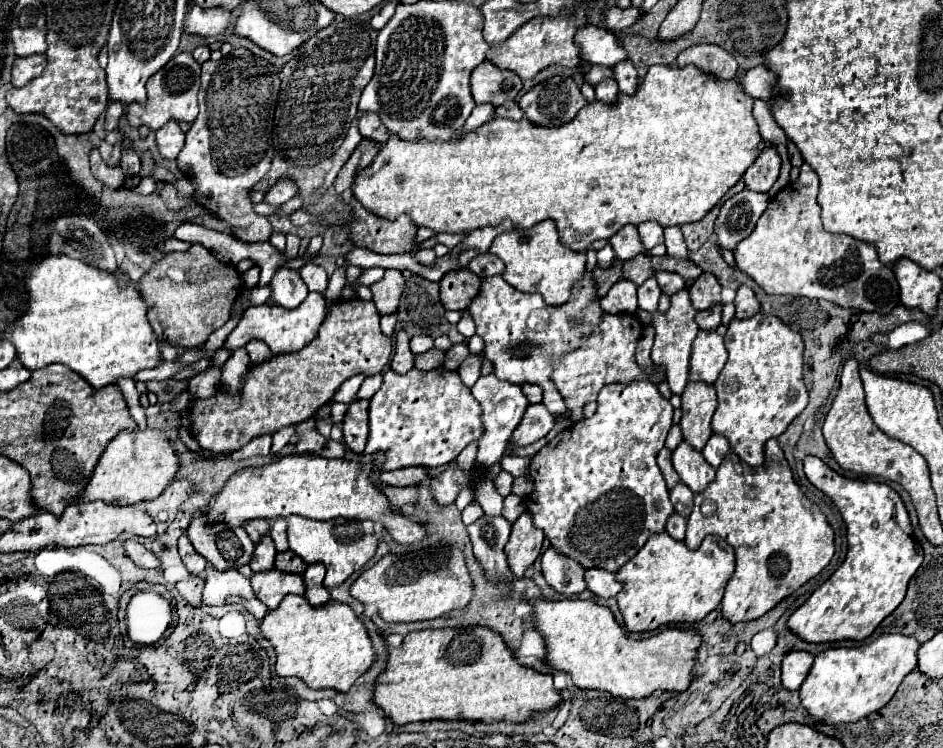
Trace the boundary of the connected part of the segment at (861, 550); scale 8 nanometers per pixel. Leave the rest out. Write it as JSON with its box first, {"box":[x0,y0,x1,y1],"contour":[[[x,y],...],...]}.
{"box":[788,456,922,642],"contour":[[[806,456],[804,458],[804,472],[806,478],[824,492],[838,508],[840,516],[846,524],[846,538],[848,538],[848,554],[842,566],[818,588],[812,592],[812,596],[790,614],[788,628],[806,642],[838,642],[838,640],[866,640],[878,624],[892,614],[898,604],[904,600],[906,586],[916,574],[918,566],[922,564],[922,550],[916,550],[912,540],[912,526],[908,512],[900,500],[900,496],[888,486],[878,482],[862,482],[862,480],[850,480],[840,474],[836,474],[832,468],[828,468],[820,458]]]}

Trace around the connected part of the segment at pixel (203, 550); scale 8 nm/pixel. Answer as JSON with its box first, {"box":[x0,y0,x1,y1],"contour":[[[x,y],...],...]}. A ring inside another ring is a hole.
{"box":[188,512,254,570],"contour":[[[206,512],[192,518],[188,526],[188,538],[194,550],[204,556],[216,570],[248,564],[248,556],[254,548],[254,542],[248,538],[242,526],[210,522]]]}

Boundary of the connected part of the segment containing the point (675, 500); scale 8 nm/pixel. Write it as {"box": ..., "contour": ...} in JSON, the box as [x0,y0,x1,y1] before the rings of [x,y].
{"box":[670,482,694,516],"contour":[[[678,482],[670,490],[670,500],[674,504],[674,510],[678,514],[682,514],[682,516],[688,516],[692,512],[692,498],[694,498],[694,492],[686,484],[682,484],[682,482]]]}

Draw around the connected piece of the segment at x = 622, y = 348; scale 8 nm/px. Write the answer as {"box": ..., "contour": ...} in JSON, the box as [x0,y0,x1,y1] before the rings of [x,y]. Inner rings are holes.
{"box":[552,312,664,422],"contour":[[[604,312],[602,324],[588,336],[588,340],[578,350],[564,356],[564,360],[560,360],[560,364],[556,364],[556,368],[552,372],[552,380],[558,388],[558,392],[562,394],[568,410],[572,412],[570,418],[574,422],[578,422],[582,418],[582,406],[586,402],[596,400],[598,392],[606,384],[612,384],[612,382],[626,384],[636,378],[648,378],[652,382],[658,382],[664,378],[662,368],[656,368],[654,374],[646,374],[638,368],[638,364],[634,360],[634,350],[636,350],[638,338],[640,338],[640,322],[634,314],[606,314]]]}

